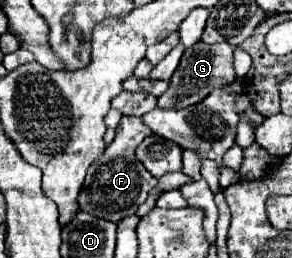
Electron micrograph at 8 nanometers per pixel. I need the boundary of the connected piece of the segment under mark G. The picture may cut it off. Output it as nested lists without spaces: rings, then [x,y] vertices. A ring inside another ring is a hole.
[[[200,41],[192,45],[192,49],[186,49],[176,73],[170,79],[170,87],[158,97],[158,107],[160,109],[184,109],[184,107],[200,103],[206,95],[212,93],[212,89],[232,83],[236,79],[236,73],[232,67],[232,53],[234,53],[234,47],[228,45],[226,41],[214,43],[214,45],[206,45]]]

